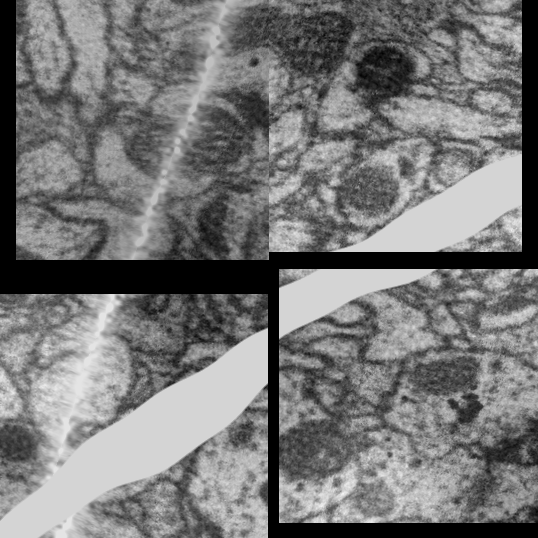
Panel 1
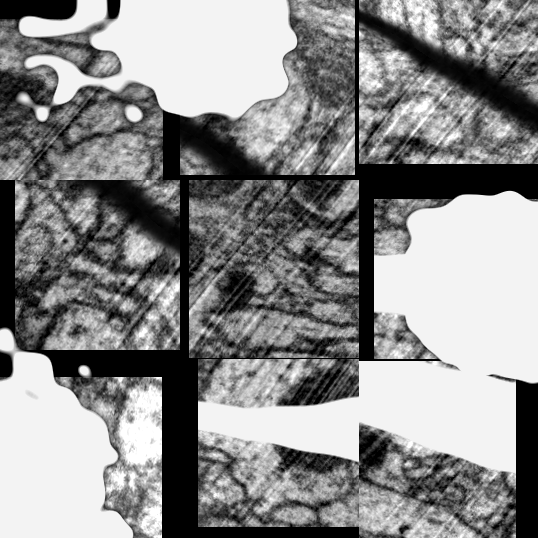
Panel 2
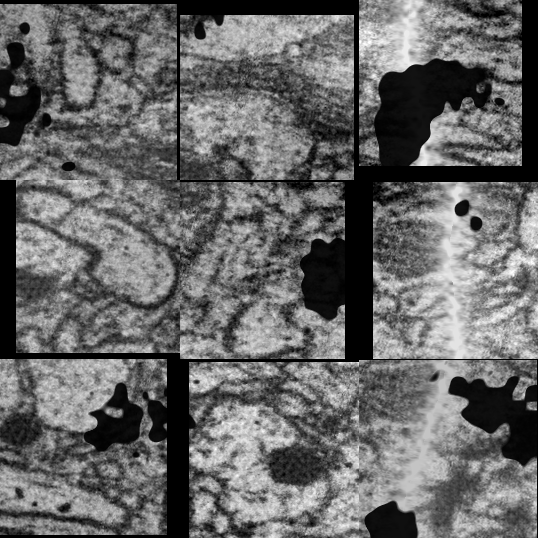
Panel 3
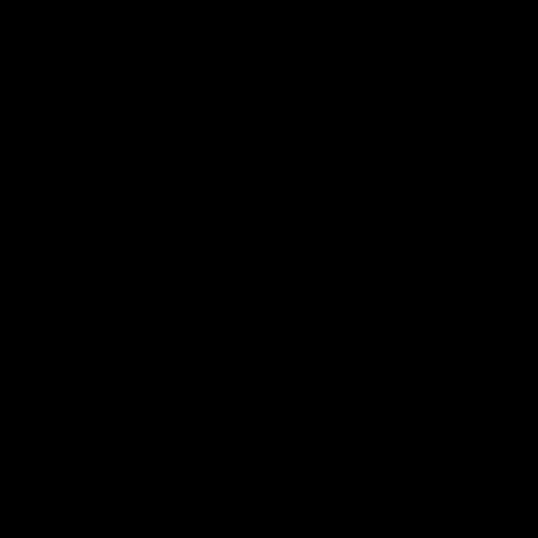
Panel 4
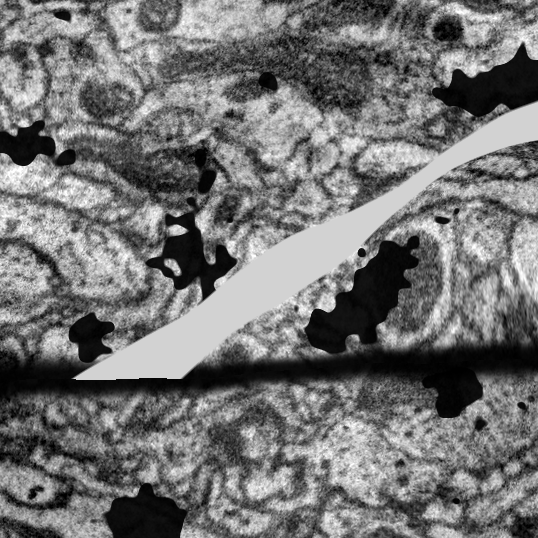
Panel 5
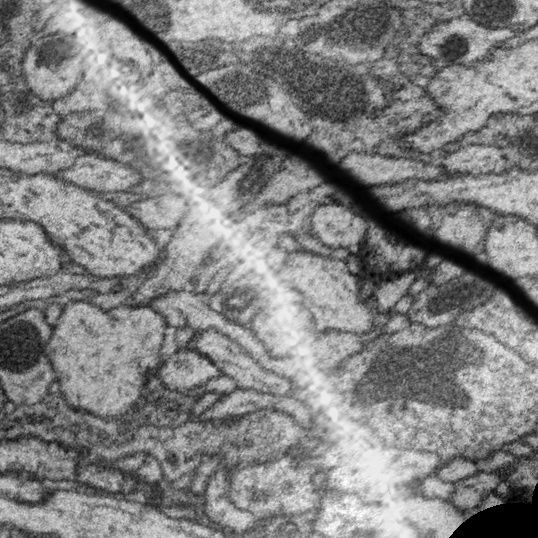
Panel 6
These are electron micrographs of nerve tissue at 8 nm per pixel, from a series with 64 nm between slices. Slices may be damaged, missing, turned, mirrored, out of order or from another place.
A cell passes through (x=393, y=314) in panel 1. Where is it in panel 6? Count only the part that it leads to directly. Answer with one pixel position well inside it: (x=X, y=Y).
(x=327, y=289)

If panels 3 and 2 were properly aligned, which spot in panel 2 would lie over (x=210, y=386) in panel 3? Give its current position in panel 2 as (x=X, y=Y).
(x=60, y=305)

